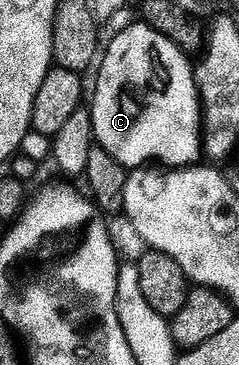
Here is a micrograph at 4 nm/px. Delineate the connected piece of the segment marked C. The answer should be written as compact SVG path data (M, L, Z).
M137 22L129 28L124 28L112 41L108 44L108 49L102 52L102 59L99 61L98 69L100 73L96 76L96 93L91 93L90 104L92 100L92 120L90 119L91 135L94 137L95 143L106 150L106 154L110 154L124 168L135 170L151 165L155 162L160 166L167 166L169 169L187 168L197 163L196 159L202 156L202 116L200 106L200 92L196 89L196 74L194 71L193 61L188 61L186 53L180 49L181 45L177 41L166 38L157 28L152 28L149 24Z

